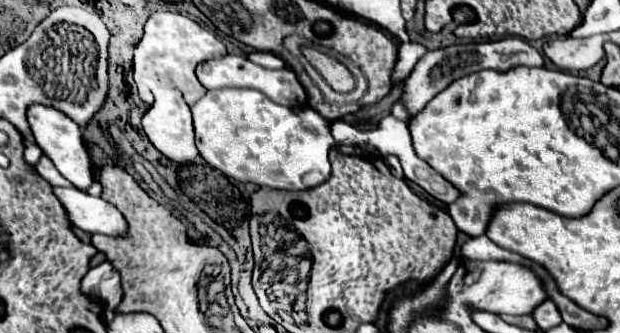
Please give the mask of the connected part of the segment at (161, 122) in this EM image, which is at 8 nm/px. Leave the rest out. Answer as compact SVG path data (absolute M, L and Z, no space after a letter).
M160 86L154 92L154 104L142 118L144 132L148 140L170 160L174 162L192 162L198 156L196 144L194 144L194 128L192 128L192 114L188 104L184 102L180 90L174 86Z

